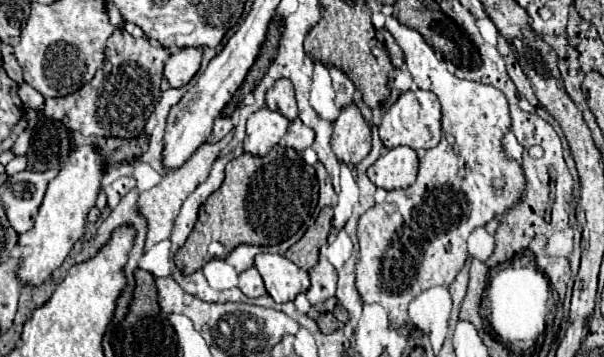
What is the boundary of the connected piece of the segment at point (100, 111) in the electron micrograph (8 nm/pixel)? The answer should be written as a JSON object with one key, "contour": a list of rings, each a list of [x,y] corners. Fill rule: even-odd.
{"contour":[[[117,28],[107,40],[103,68],[97,70],[95,78],[75,94],[45,100],[43,114],[53,120],[63,120],[69,130],[79,130],[83,136],[101,134],[135,138],[145,130],[145,122],[157,106],[163,64],[169,54],[167,48],[147,38],[133,38],[123,28]]]}

